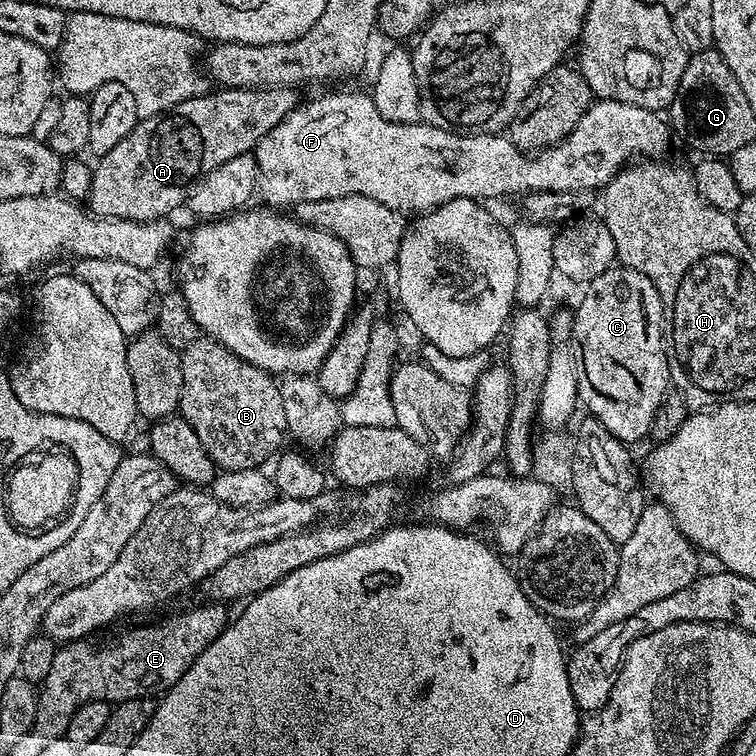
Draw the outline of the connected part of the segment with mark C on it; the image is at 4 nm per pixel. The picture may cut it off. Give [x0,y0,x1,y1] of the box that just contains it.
[571,266,672,445]

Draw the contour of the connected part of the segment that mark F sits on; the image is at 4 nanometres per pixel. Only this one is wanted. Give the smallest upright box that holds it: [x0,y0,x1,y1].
[254,92,672,214]

